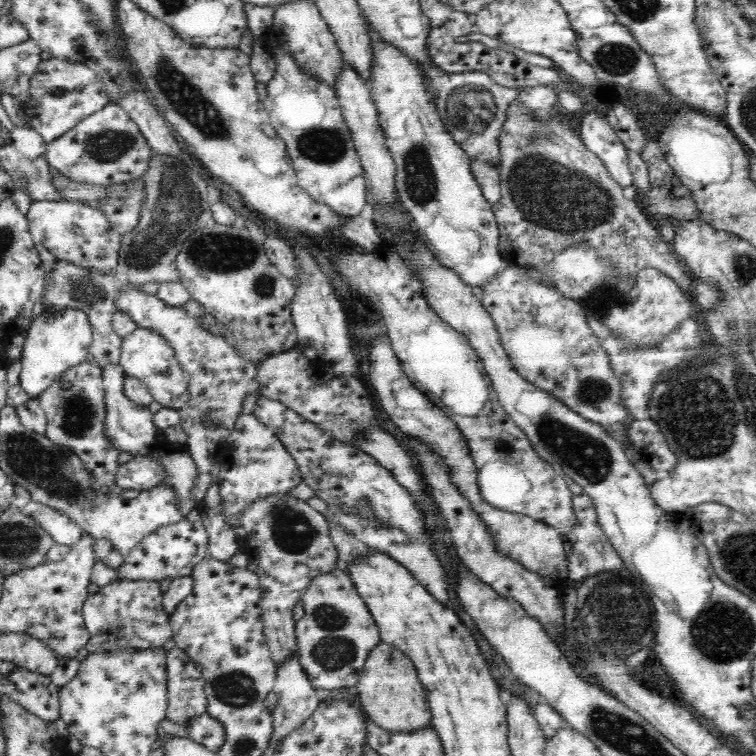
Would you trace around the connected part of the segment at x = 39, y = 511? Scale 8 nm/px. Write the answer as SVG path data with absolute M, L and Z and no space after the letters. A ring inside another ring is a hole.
M40 503L30 515L40 527L44 527L52 535L54 542L69 547L78 544L83 530L66 514Z

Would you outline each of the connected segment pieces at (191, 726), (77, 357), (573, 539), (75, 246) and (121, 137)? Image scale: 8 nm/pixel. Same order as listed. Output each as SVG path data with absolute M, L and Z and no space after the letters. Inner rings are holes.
M207 712L184 724L183 728L191 740L214 752L219 750L226 738L226 729L222 727L222 723L214 720Z
M43 310L40 316L34 317L30 328L24 333L25 343L20 357L19 385L27 396L36 398L52 386L65 370L90 360L92 330L90 320L82 310Z
M566 477L569 489L572 491L572 509L576 513L576 524L570 534L562 536L564 551L568 557L568 576L577 583L583 581L586 577L604 572L619 571L625 568L623 560L612 546L609 538L602 530L598 522L596 507L594 501L583 492L581 484L574 482L570 477Z
M63 199L32 200L26 218L36 246L43 245L54 255L55 261L72 263L82 268L93 268L102 274L114 273L114 268L119 263L123 236L111 228L111 223L100 209L94 210L84 203Z
M114 102L83 118L72 130L47 143L46 148L47 161L64 176L74 182L99 186L113 186L142 179L153 153L137 124Z

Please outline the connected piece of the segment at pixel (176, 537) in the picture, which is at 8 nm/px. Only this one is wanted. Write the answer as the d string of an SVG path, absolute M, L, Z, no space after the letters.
M182 518L176 524L160 526L154 534L144 538L131 554L124 556L124 564L117 569L120 579L128 580L158 580L190 576L194 566L198 566L208 556L209 534L203 522L192 522Z

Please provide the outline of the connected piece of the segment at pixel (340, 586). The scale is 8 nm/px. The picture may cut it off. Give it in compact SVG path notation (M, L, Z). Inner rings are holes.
M338 568L313 578L302 595L304 616L296 623L296 654L314 689L357 687L370 651L381 641L380 631L347 571Z

